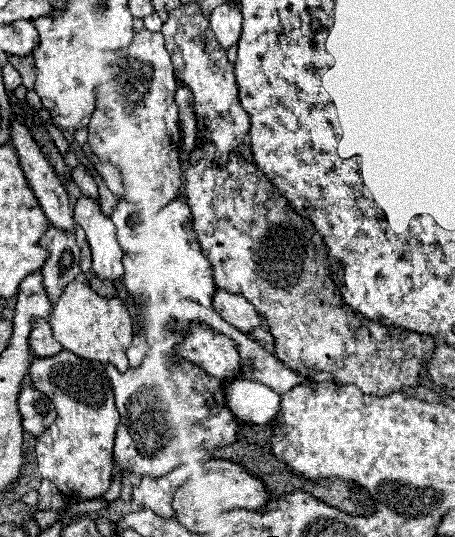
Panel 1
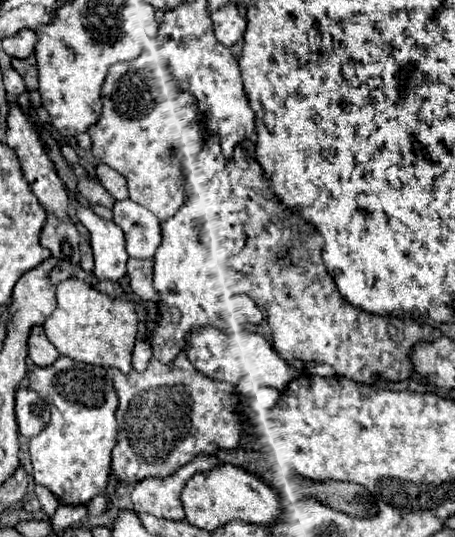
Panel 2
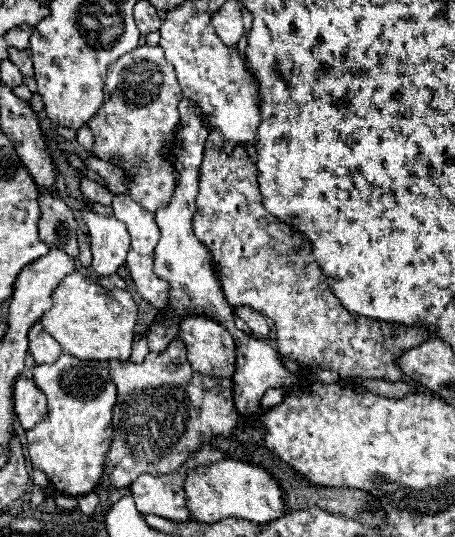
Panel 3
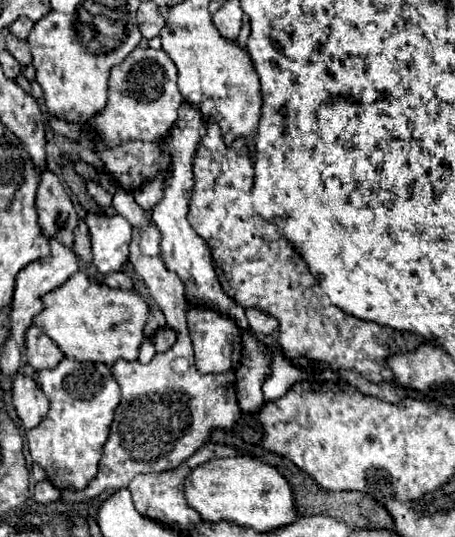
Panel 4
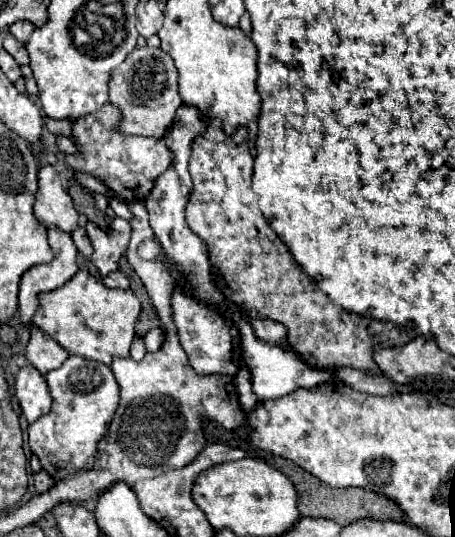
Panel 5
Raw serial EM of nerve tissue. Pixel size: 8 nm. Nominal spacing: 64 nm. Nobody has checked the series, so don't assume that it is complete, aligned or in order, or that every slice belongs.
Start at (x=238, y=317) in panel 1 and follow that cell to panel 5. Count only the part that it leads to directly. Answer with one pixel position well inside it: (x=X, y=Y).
(x=271, y=332)

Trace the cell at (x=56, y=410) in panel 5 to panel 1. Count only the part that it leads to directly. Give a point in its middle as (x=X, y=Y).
(x=77, y=454)

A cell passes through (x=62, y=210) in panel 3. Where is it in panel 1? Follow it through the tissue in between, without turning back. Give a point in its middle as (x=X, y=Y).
(x=64, y=264)

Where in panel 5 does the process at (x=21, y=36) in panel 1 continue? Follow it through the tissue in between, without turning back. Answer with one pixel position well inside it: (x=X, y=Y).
(x=23, y=31)

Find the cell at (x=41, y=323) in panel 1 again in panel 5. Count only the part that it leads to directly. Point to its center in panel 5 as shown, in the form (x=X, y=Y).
(x=47, y=356)

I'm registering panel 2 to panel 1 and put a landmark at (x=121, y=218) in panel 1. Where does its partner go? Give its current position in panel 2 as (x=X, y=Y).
(x=125, y=220)

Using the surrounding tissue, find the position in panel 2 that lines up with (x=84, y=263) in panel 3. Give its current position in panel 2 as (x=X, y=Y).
(x=86, y=269)

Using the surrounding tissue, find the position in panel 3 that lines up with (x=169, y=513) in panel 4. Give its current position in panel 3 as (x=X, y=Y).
(x=174, y=517)

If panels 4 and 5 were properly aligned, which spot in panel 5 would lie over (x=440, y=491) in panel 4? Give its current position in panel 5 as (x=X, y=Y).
(x=442, y=487)

